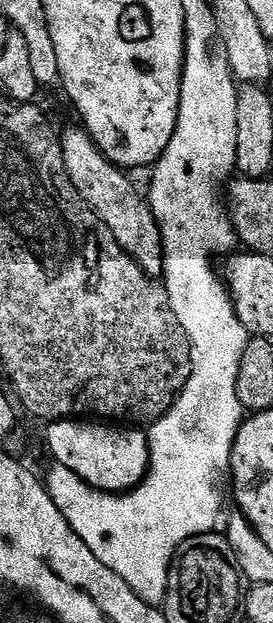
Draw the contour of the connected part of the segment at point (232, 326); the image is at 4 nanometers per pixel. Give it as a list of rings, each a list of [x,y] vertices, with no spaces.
[[[189,16],[186,21],[186,52],[184,54],[184,78],[180,80],[180,114],[178,115],[178,123],[174,135],[170,139],[170,143],[166,147],[166,151],[161,155],[160,160],[156,162],[152,173],[152,190],[147,190],[146,197],[151,202],[153,214],[160,225],[164,240],[164,258],[167,265],[165,276],[165,289],[170,299],[171,309],[179,317],[179,322],[182,323],[183,329],[187,333],[188,341],[191,343],[191,363],[192,371],[191,378],[187,381],[186,387],[177,397],[175,403],[172,404],[171,411],[167,412],[162,420],[156,421],[153,424],[148,434],[148,441],[151,447],[151,463],[148,468],[148,474],[132,490],[127,490],[122,493],[111,493],[108,490],[97,489],[95,485],[88,484],[84,478],[79,477],[74,471],[70,471],[70,467],[56,463],[53,464],[53,469],[46,476],[46,488],[50,496],[54,499],[56,506],[62,511],[65,519],[71,523],[72,530],[84,540],[86,547],[90,547],[94,555],[106,567],[110,567],[116,574],[131,589],[148,605],[161,606],[168,597],[169,575],[172,569],[172,562],[175,561],[176,553],[180,549],[182,542],[186,542],[191,537],[197,537],[198,534],[213,532],[219,525],[220,509],[222,507],[222,481],[227,476],[231,468],[233,443],[240,432],[240,427],[244,422],[246,410],[239,399],[238,383],[241,373],[241,365],[245,357],[245,350],[248,347],[250,334],[241,320],[238,319],[236,306],[233,301],[233,296],[227,287],[227,284],[222,283],[218,277],[214,265],[212,263],[215,255],[220,255],[231,249],[232,244],[237,244],[238,237],[234,232],[234,225],[230,220],[229,214],[226,212],[226,205],[220,202],[220,188],[233,176],[234,170],[237,168],[237,151],[238,151],[238,81],[233,76],[232,70],[226,64],[225,58],[211,57],[208,54],[208,40],[214,37],[214,25],[211,20],[201,21],[198,17]]]

